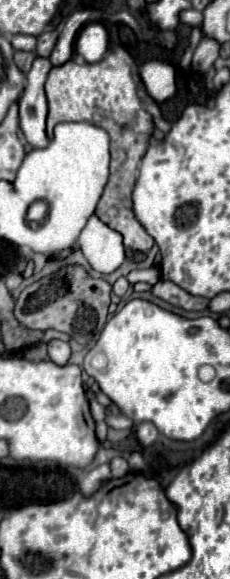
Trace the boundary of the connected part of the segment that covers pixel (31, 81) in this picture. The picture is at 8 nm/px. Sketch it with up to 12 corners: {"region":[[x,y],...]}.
{"region":[[34,58],[18,102],[20,130],[32,148],[44,148],[44,82],[50,58]]}

